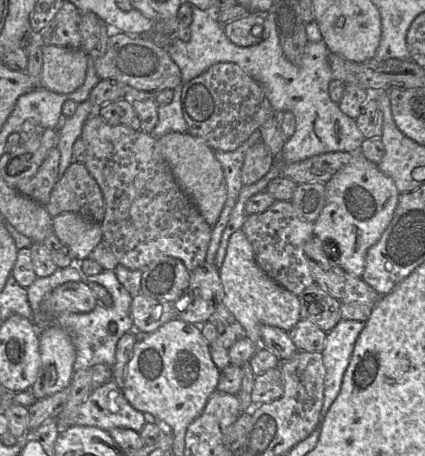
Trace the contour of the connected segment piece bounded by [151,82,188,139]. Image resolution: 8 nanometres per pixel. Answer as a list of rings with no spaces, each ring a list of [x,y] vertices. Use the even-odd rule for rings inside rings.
[[[181,82],[173,89],[173,98],[169,104],[158,105],[158,122],[151,134],[157,139],[169,132],[188,132],[188,126],[182,113]]]

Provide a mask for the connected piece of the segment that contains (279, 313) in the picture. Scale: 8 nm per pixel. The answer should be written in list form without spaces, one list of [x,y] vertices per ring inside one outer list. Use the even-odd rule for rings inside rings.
[[[241,229],[231,235],[224,261],[218,269],[224,305],[241,325],[243,335],[257,346],[263,346],[260,333],[262,325],[290,331],[301,320],[299,297],[279,285],[260,268],[252,245]]]

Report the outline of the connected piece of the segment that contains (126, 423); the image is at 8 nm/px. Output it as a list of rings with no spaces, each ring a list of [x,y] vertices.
[[[114,380],[94,387],[75,413],[75,425],[93,426],[105,431],[126,428],[140,433],[145,424],[144,414],[128,402]]]

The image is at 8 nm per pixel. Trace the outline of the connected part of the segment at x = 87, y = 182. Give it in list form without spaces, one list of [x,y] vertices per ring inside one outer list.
[[[74,160],[54,186],[45,208],[52,218],[63,212],[74,212],[99,223],[105,214],[98,183],[83,163]]]

